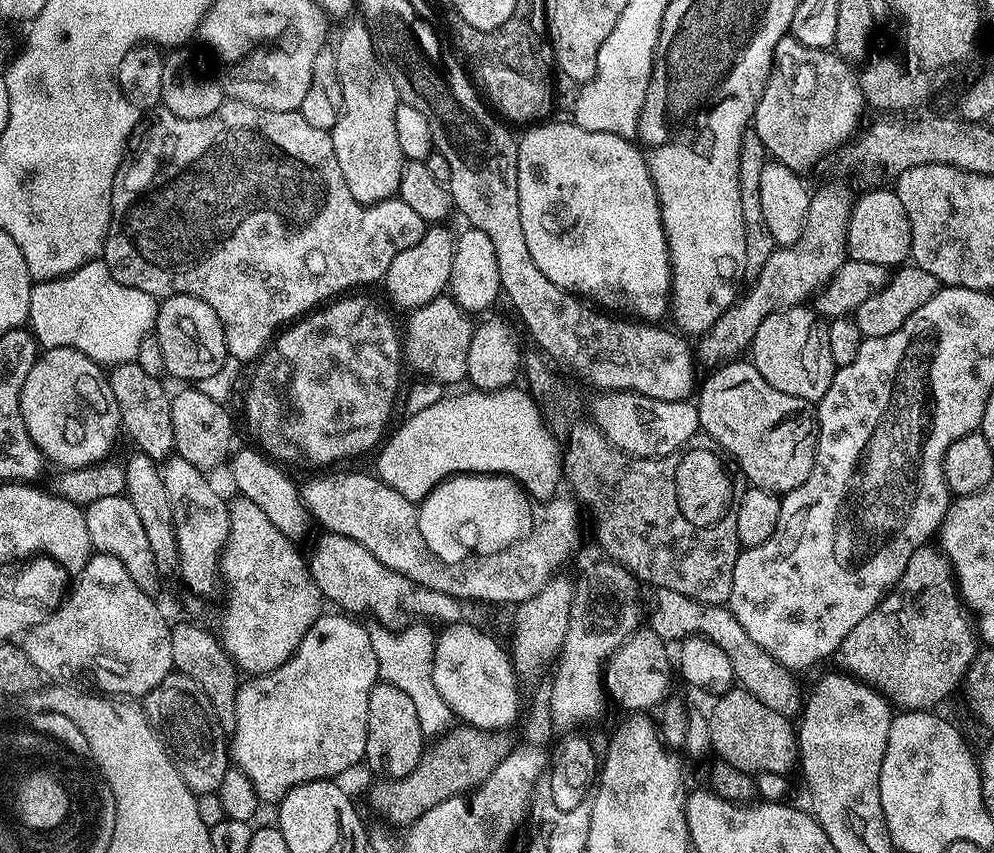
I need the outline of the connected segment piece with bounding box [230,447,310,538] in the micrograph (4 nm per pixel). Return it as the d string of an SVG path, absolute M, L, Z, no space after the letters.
M237 447L230 456L232 484L240 491L237 493L243 499L254 502L254 506L258 506L262 514L266 514L266 518L270 518L270 522L274 522L278 530L282 530L289 538L297 538L304 526L310 522L308 509L300 499L298 484L283 472L285 469L277 461L269 458L263 451L255 447L239 448Z

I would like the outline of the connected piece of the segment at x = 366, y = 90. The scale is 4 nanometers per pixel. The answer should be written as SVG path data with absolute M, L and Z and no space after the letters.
M349 19L344 29L340 32L340 37L337 38L336 44L334 40L334 51L336 61L338 62L338 82L342 86L342 106L340 107L340 117L335 126L331 128L332 141L334 142L334 154L338 157L338 166L342 170L342 178L346 178L346 186L350 186L350 194L354 194L354 198L360 204L377 204L383 200L393 199L400 191L400 179L402 178L402 170L404 169L404 155L402 150L398 150L398 133L394 127L394 110L402 102L398 90L394 86L394 82L390 78L390 74L384 69L380 62L379 56L376 55L376 47L372 41L372 32L368 29L367 23L363 19Z

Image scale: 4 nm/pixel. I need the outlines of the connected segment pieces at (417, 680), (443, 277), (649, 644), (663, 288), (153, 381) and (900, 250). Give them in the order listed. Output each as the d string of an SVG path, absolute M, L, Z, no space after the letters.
M372 626L368 628L368 633L374 646L374 654L378 658L381 677L387 683L398 686L398 690L402 690L402 694L408 695L410 702L414 702L414 710L418 710L418 722L425 737L436 738L447 733L447 728L454 722L454 715L435 686L433 660L437 633L428 626L409 626L397 632L383 626Z
M432 226L425 231L417 244L402 250L390 270L385 274L382 284L388 287L388 296L400 308L411 310L421 308L426 302L445 295L452 279L452 263L456 253L456 236L446 226Z
M647 626L637 627L623 645L610 657L602 668L602 684L607 695L616 704L632 712L644 712L647 708L659 709L669 699L668 683L674 676L674 664L668 661L669 645Z
M540 122L529 127L529 132L524 137L521 135L518 140L518 211L522 213L522 231L526 233L526 247L530 249L530 258L534 258L534 266L538 266L538 270L542 270L542 274L546 274L546 278L550 278L554 286L565 288L572 295L581 297L609 313L623 314L640 322L663 321L660 319L670 312L670 293L673 291L672 261L668 254L668 238L664 233L664 222L660 213L660 199L648 169L645 153L639 147L636 149L632 145L633 141L627 136L582 130L582 126L574 122L548 123Z
M119 364L108 376L114 390L114 398L120 411L120 426L123 435L129 436L136 445L135 451L146 454L154 461L164 462L176 451L174 442L174 418L172 417L172 396L164 389L164 380L154 374L146 374L137 364Z
M880 186L863 193L865 196L852 205L848 219L848 256L858 262L874 262L885 266L900 266L911 257L912 239L910 238L910 218L906 218L906 209L895 190Z

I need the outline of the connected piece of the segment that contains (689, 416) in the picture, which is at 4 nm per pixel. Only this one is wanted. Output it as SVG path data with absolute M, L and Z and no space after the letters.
M616 392L597 395L591 415L604 432L605 440L637 458L669 456L701 431L700 409L688 400L651 400L637 392Z

